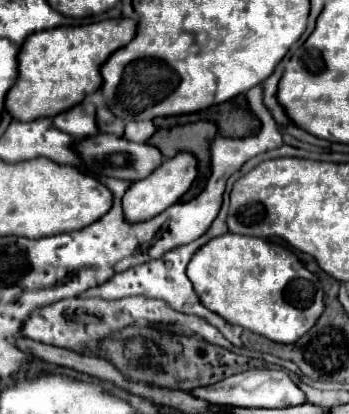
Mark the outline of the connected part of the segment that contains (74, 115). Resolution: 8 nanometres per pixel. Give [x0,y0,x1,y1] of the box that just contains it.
[53,102,99,140]

